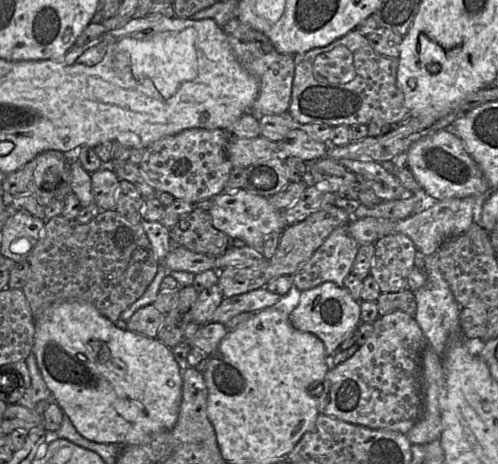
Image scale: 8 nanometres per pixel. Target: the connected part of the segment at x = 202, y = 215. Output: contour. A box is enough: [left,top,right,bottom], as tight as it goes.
[170,209,230,256]

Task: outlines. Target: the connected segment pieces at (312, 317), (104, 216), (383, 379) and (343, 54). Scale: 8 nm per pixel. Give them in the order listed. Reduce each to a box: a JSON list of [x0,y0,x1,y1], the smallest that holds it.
[[289,282,361,356],[22,210,159,323],[310,310,427,434],[289,29,408,127]]

